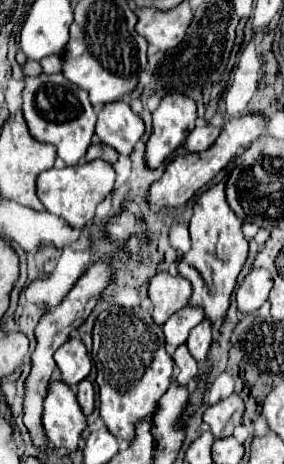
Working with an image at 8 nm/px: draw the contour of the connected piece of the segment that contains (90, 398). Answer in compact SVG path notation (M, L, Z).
M82 380L78 386L76 386L76 398L78 398L78 404L82 408L82 412L86 416L90 416L94 412L94 388L88 380Z

